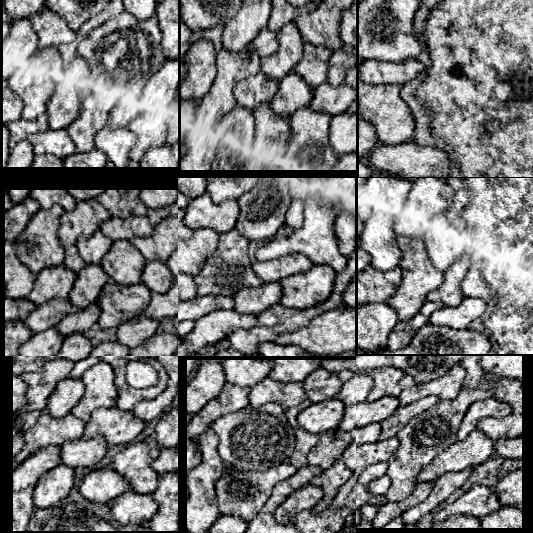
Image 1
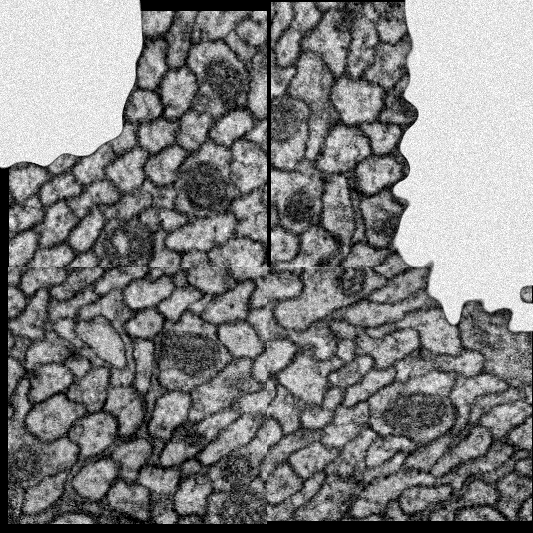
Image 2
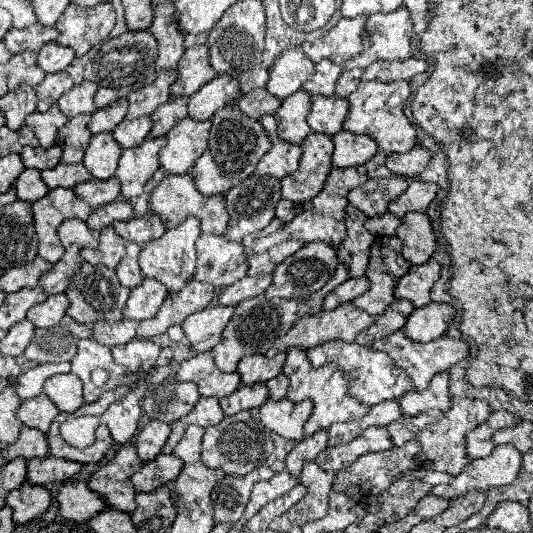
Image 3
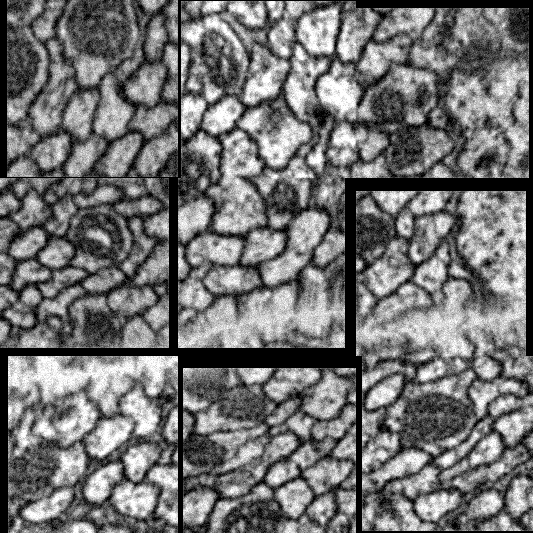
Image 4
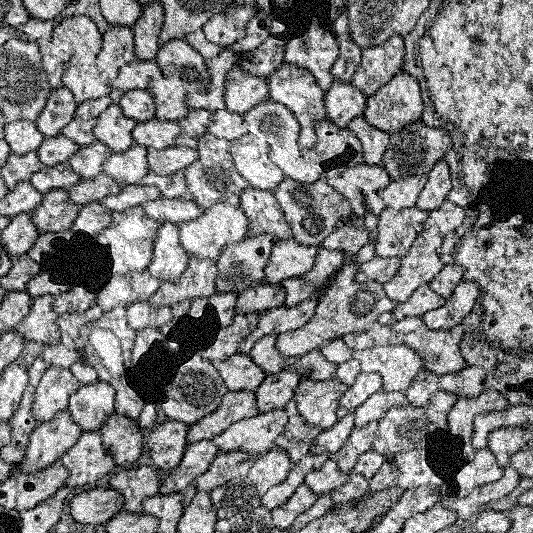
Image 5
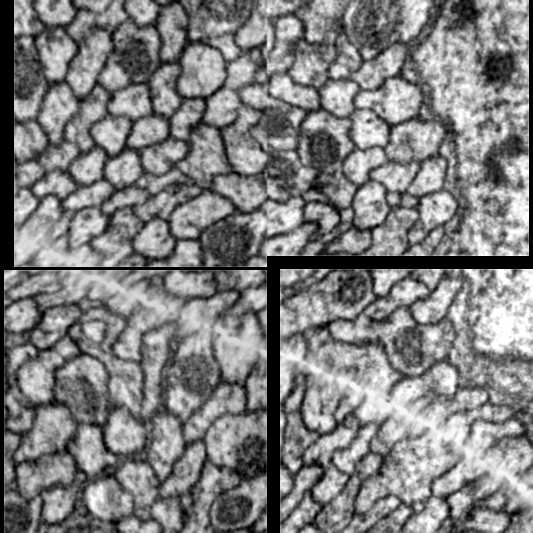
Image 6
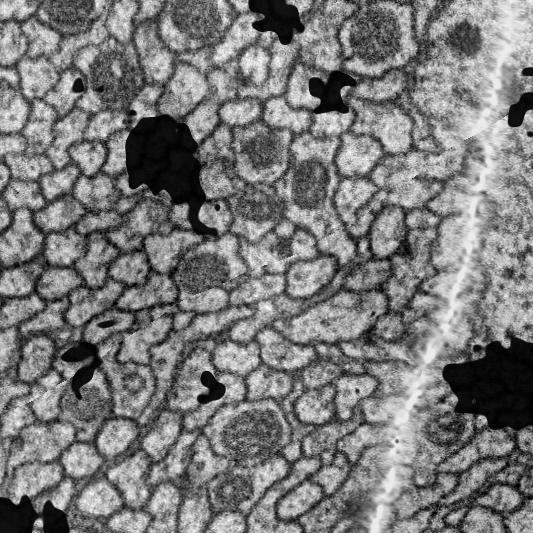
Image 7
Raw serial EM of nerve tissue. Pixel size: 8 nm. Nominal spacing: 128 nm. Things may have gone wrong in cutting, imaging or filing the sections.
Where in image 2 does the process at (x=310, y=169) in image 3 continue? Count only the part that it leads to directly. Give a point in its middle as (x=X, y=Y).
(x=346, y=145)

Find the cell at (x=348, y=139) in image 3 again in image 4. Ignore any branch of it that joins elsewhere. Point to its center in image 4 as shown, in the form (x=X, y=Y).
(x=371, y=143)

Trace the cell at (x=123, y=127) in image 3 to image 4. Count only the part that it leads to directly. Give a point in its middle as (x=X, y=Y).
(x=156, y=121)

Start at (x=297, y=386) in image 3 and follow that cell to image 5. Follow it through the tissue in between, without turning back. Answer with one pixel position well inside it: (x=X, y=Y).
(x=366, y=385)

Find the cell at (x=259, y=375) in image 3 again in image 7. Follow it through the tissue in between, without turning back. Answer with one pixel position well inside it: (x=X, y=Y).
(x=279, y=353)

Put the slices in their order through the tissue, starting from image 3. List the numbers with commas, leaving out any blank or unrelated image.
3, 1, 7, 6, 5, 2, 4

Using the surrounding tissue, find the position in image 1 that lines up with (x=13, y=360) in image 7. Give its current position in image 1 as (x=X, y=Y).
(x=50, y=354)

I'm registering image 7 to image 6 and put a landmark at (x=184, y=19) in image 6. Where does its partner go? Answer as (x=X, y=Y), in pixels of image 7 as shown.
(x=165, y=34)

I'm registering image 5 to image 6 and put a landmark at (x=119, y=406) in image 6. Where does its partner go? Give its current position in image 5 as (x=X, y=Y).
(x=121, y=422)

